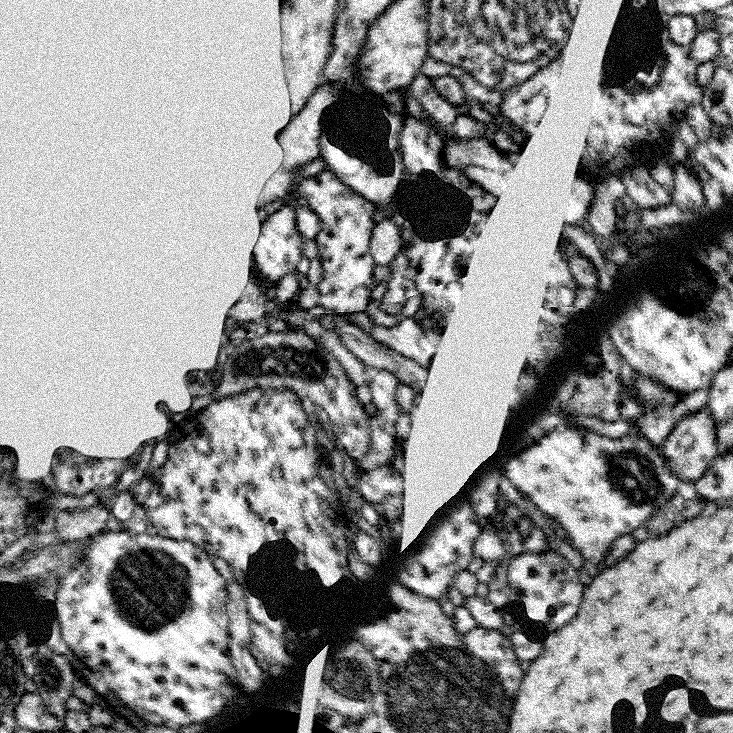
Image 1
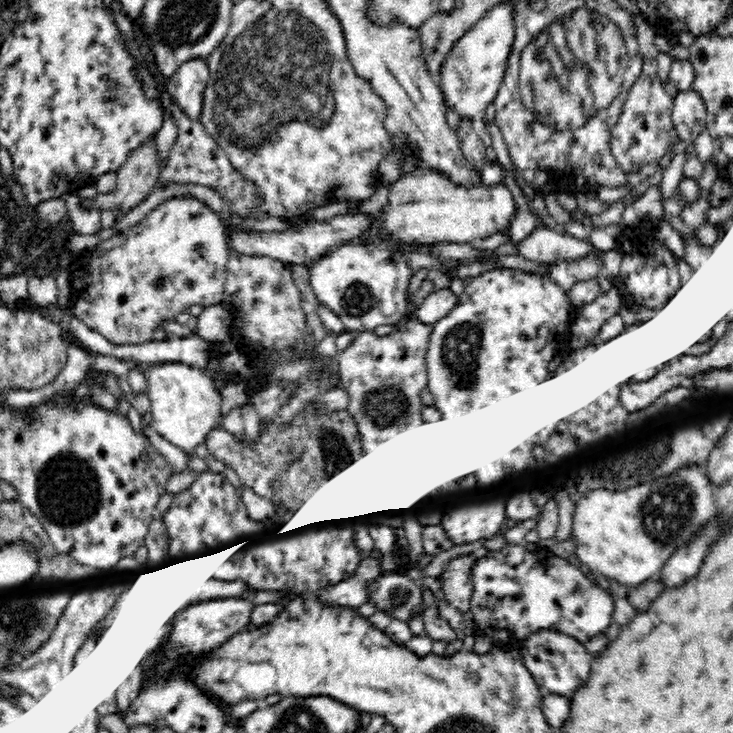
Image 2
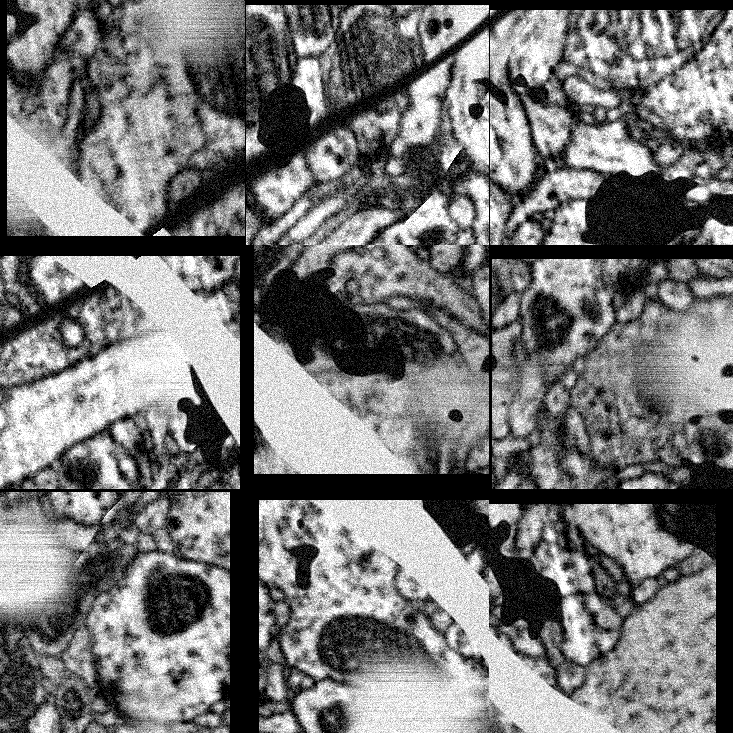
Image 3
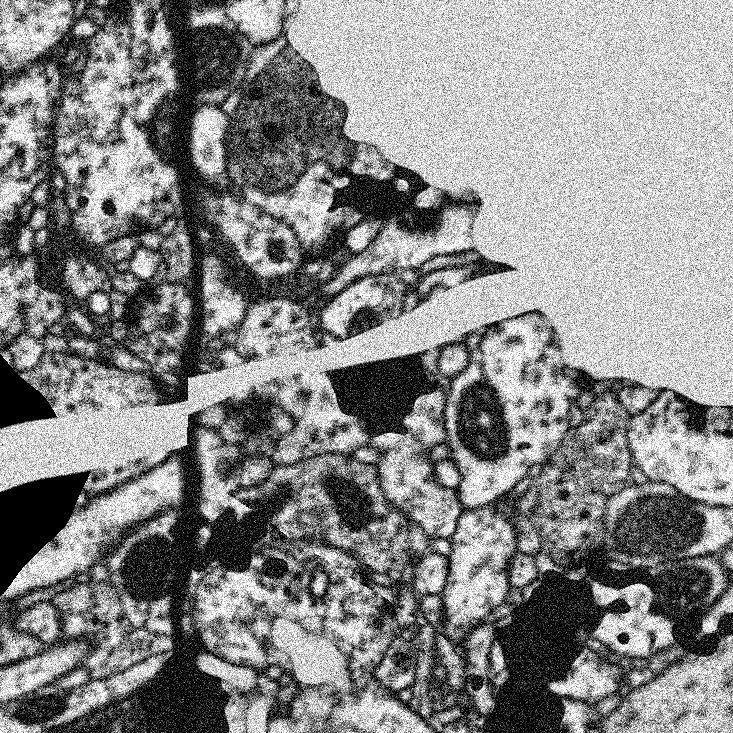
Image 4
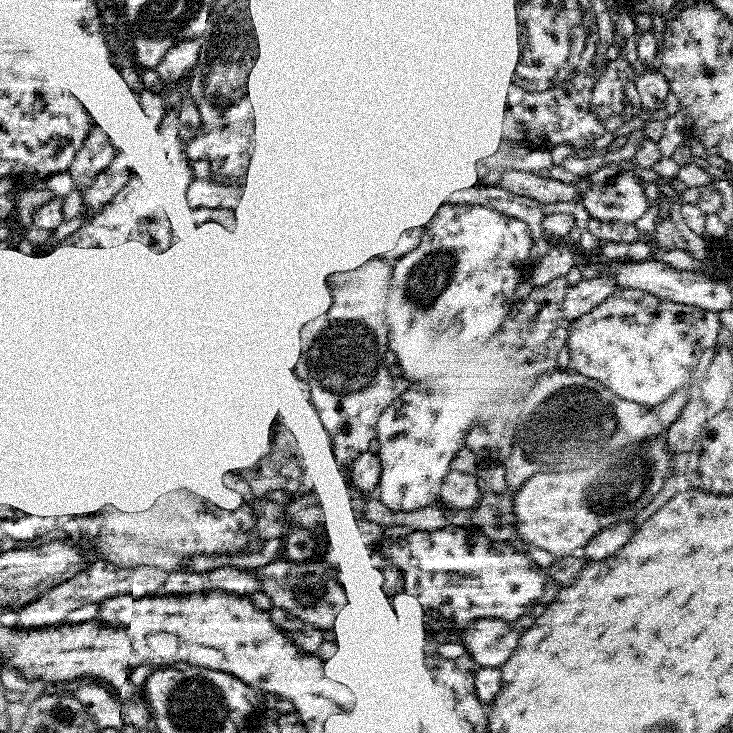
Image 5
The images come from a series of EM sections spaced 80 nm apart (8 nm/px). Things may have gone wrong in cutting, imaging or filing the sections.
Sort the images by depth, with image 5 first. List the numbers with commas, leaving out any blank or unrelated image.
5, 2, 4, 3, 1

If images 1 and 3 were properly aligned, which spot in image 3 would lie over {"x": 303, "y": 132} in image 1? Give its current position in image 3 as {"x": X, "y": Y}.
{"x": 429, "y": 154}

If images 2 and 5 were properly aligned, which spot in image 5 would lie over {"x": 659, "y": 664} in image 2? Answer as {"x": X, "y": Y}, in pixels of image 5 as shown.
{"x": 582, "y": 626}

